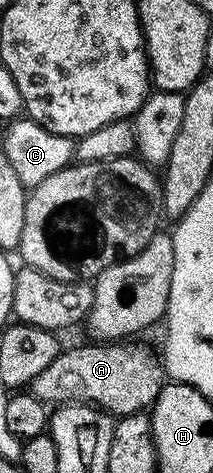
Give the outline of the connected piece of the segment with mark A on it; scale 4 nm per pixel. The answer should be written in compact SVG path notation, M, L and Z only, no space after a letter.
M95 342L91 346L81 344L78 348L66 347L55 358L55 362L51 362L51 366L47 366L47 370L33 380L32 395L42 402L65 402L70 398L90 396L90 401L102 400L106 405L101 404L117 418L152 409L163 387L162 365L158 357L156 360L149 353L132 348L129 344L132 343Z

